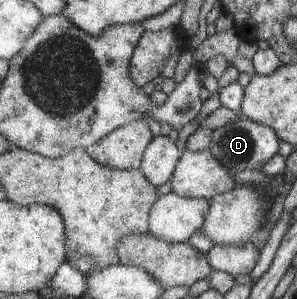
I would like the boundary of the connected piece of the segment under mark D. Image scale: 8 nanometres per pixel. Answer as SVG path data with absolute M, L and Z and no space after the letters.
M241 114L228 125L212 129L210 148L231 172L236 173L241 170L262 170L262 164L278 153L279 143L277 133L270 126L256 123Z

